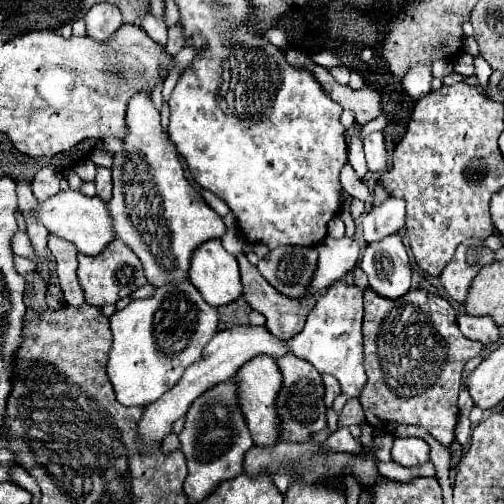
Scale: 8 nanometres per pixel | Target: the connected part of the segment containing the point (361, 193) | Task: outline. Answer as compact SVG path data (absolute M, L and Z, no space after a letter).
M348 162L344 164L344 170L340 172L340 180L342 180L342 188L344 188L353 199L366 202L366 198L369 198L370 193L367 185L362 182L362 180L356 178L354 168L352 168Z

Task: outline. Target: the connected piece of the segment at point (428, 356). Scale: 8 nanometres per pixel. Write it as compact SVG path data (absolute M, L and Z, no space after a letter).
M370 288L364 290L364 368L368 382L362 388L362 408L368 424L378 432L394 432L400 424L414 424L426 428L442 446L454 442L454 426L458 420L458 392L464 364L482 354L486 348L480 342L468 340L456 322L454 306L432 296L426 290L410 290L402 298L378 298Z

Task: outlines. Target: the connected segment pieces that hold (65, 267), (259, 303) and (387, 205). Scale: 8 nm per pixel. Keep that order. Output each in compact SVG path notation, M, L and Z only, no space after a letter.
M54 234L48 236L48 248L56 258L58 284L64 292L66 302L70 306L82 306L84 304L84 294L82 294L82 288L76 280L76 266L78 266L76 254L78 254L78 250L70 242L66 242L66 240L62 240Z
M238 254L236 256L238 264L240 264L240 276L242 276L242 284L244 284L244 300L260 314L266 316L266 328L270 330L270 334L274 334L276 338L282 338L282 340L290 340L292 336L296 336L302 326L304 326L304 320L308 316L308 312L314 308L316 304L316 294L312 298L302 298L302 300L292 300L292 298L286 298L282 294L278 294L264 278L262 274L258 274L258 268L252 266L248 262L248 258L244 254Z
M388 198L382 206L376 206L372 208L370 214L366 214L362 218L362 232L364 232L364 240L366 244L372 244L372 242L378 242L390 234L398 234L406 224L406 210L404 210L404 202L400 198Z

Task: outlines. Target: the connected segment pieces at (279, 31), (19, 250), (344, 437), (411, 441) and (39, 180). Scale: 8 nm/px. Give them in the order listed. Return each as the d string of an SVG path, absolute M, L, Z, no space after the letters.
M281 26L267 30L264 36L270 43L277 47L289 47L288 35Z
M16 230L14 232L14 236L12 236L12 252L14 254L18 254L18 256L28 256L28 258L32 258L36 264L40 264L40 260L38 260L38 256L34 254L34 250L32 250L32 246L30 246L30 240L28 240L28 234L24 232L24 230Z
M340 428L334 434L330 434L324 442L322 450L324 452L354 452L354 454L364 454L366 452L364 446L356 438L352 438L348 428Z
M394 438L392 460L400 466L418 466L428 462L430 448L420 438Z
M42 168L32 180L32 192L38 200L46 200L60 192L60 174L54 168Z

